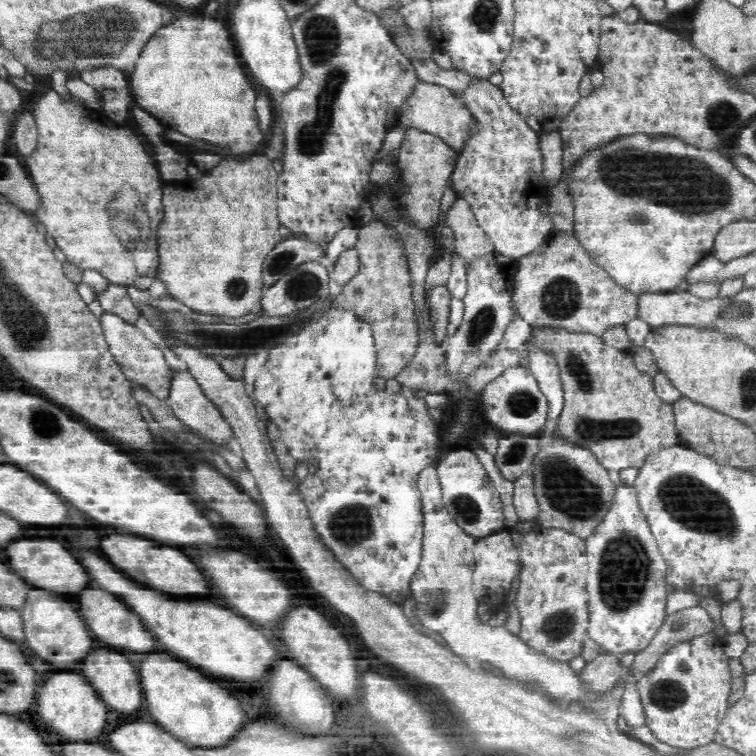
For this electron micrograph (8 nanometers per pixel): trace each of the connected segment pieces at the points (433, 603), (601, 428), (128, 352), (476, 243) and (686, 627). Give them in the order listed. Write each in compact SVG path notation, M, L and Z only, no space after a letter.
M434 466L420 472L417 485L422 495L424 540L422 560L412 578L409 596L415 599L415 614L421 624L441 635L457 656L470 656L470 660L488 662L488 666L501 669L509 680L515 680L525 690L560 708L588 708L590 702L600 702L605 694L588 687L582 675L575 672L569 662L547 656L503 626L493 627L482 622L478 612L480 601L474 592L474 568L478 562L472 550L476 539L464 534L449 518L442 504L441 486Z
M538 328L533 333L529 339L556 353L562 373L565 402L558 420L558 431L562 437L576 441L585 449L594 452L600 464L612 474L626 468L640 469L655 452L677 445L672 405L656 395L653 381L636 370L634 361L627 352L608 348L604 346L601 337L590 334L568 334L563 330L556 332L547 328Z
M105 312L99 321L109 344L109 349L128 380L141 384L159 399L167 401L177 372L166 362L164 352L152 343L135 324L129 323L116 314Z
M456 199L456 202L448 208L447 220L455 236L454 253L460 255L464 259L464 262L466 263L465 266L467 266L468 262L478 258L478 256L481 256L482 254L486 254L486 252L495 251L495 245L486 234L486 231L480 227L475 213L466 199Z
M699 605L666 617L664 624L659 628L650 644L637 653L634 664L632 664L636 680L648 670L652 670L662 653L676 643L692 640L704 634L712 634L716 630L726 632L726 637L729 633L724 623L714 622L714 619L710 618L708 612Z

